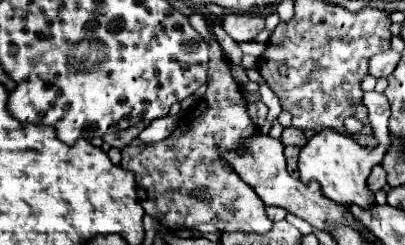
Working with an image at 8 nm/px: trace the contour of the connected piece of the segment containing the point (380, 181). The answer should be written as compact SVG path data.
M376 165L368 177L368 189L370 191L378 191L386 187L386 171L382 165Z

